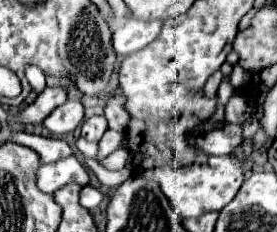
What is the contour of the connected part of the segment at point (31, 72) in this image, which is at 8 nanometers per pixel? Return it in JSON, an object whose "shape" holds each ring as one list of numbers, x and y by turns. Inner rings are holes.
{"shape":[[26,65,26,79,30,81,30,85,32,85,32,89,36,91,36,93,40,93,44,87,46,87,46,75,42,73,42,69,40,67,34,67,34,65]]}

